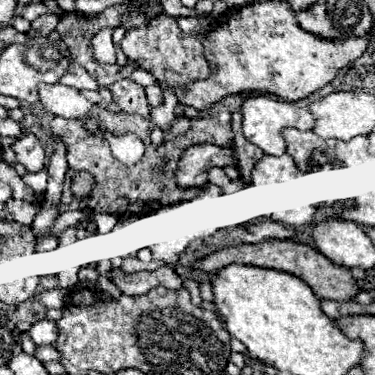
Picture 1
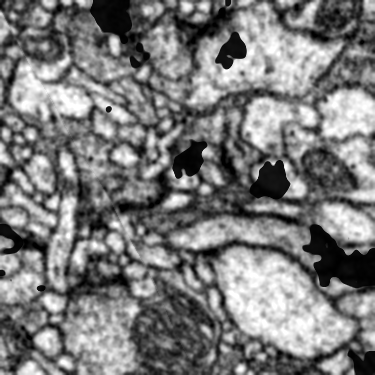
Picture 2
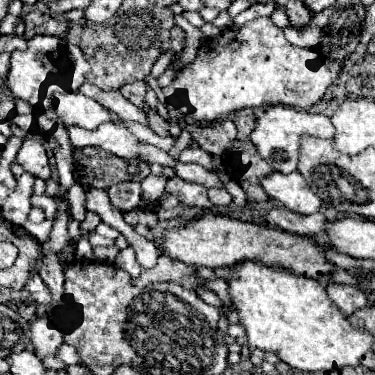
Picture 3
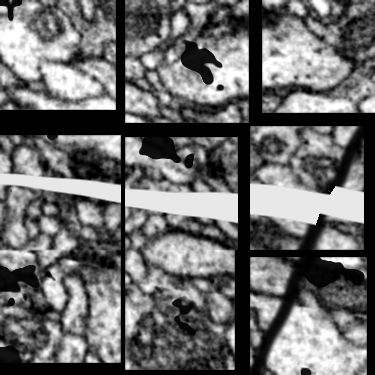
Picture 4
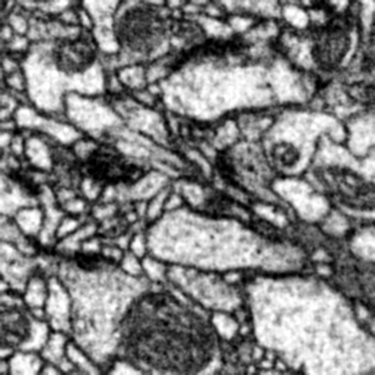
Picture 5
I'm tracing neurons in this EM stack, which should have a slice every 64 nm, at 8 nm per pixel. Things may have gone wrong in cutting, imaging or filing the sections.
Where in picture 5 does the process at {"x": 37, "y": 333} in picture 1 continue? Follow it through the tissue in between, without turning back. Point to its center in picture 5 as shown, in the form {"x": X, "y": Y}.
{"x": 53, "y": 353}

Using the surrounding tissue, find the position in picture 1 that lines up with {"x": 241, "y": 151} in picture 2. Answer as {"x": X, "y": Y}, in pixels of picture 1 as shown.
{"x": 245, "y": 152}

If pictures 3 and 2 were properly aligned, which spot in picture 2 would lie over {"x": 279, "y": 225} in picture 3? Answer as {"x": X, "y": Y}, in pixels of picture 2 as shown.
{"x": 272, "y": 214}

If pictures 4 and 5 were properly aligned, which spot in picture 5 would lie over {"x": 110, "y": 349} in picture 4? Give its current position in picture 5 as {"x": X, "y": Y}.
{"x": 89, "y": 338}

